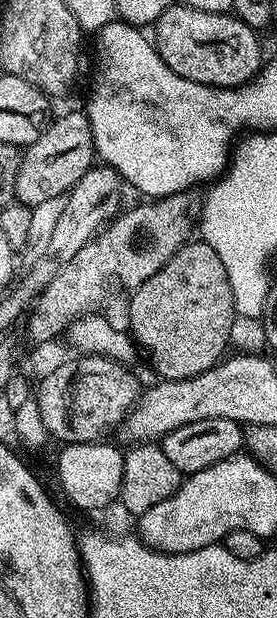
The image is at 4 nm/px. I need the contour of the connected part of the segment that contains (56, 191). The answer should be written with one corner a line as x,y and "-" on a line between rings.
85,111
70,112
57,120
58,117
34,139
33,144
25,149
16,193
17,199
23,205
35,206
49,199
65,197
96,164
96,139
89,115

